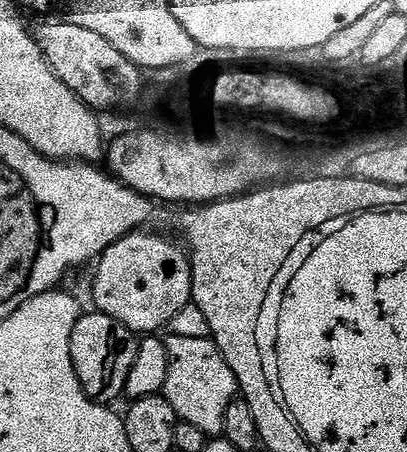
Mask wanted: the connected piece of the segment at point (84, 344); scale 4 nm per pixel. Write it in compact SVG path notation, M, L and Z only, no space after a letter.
M91 310L88 316L80 315L73 326L71 357L75 378L81 382L83 394L93 402L112 402L127 390L129 370L139 353L136 333L125 326L116 324L104 312Z

